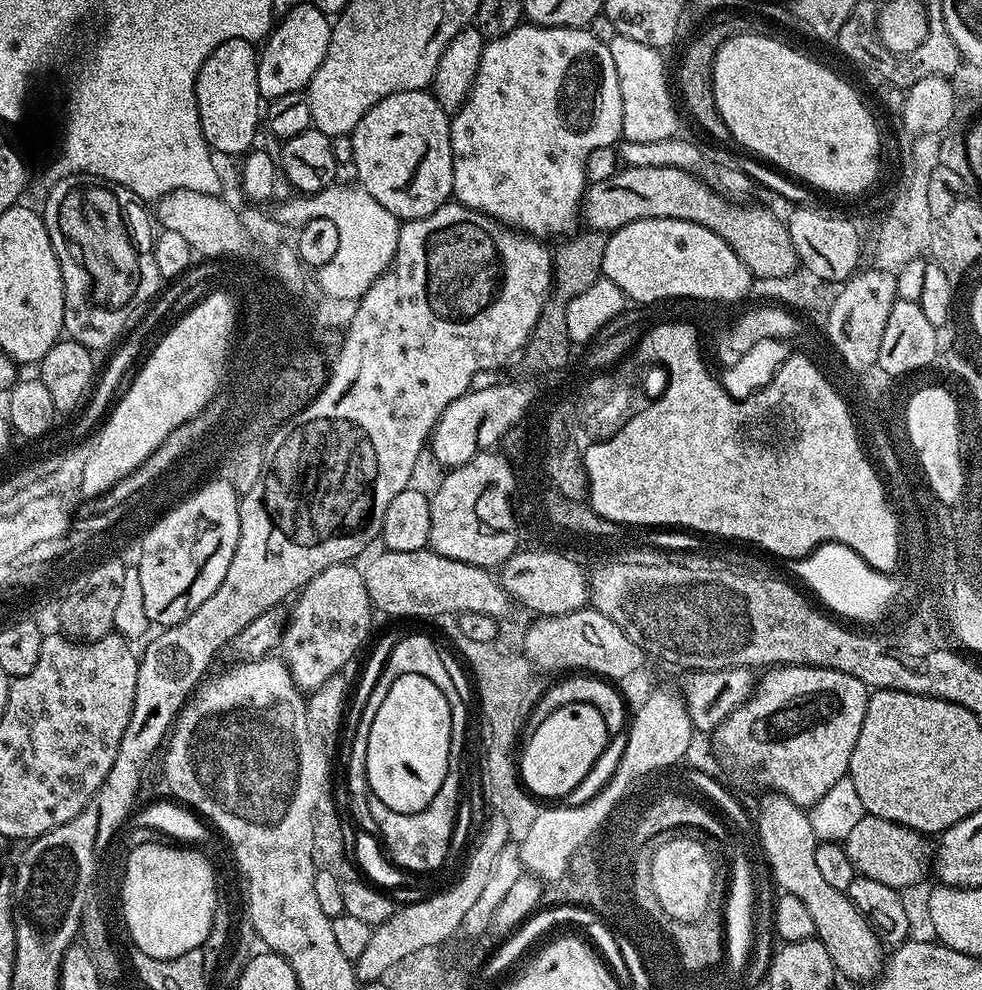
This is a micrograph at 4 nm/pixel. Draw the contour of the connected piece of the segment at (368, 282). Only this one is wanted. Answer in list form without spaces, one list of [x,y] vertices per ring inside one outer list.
[[[333,183],[319,192],[324,199],[322,214],[334,222],[338,230],[338,251],[326,266],[315,269],[314,276],[320,288],[332,300],[359,301],[370,290],[374,281],[392,265],[398,246],[401,221],[386,206],[374,202],[365,188],[352,184]]]

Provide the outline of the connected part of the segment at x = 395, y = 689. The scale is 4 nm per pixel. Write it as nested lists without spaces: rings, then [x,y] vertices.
[[[402,674],[397,676],[394,686],[386,694],[386,699],[375,705],[371,713],[370,736],[366,747],[365,774],[368,790],[390,810],[399,812],[420,812],[438,794],[442,782],[448,773],[448,757],[453,755],[452,748],[452,712],[453,705],[446,702],[446,694],[422,678],[422,674]]]

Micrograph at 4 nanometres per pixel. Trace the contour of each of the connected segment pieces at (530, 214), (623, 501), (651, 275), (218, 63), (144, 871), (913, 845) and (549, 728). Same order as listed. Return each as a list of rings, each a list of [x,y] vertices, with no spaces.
[[[522,22],[514,30],[510,30],[510,34],[499,36],[493,40],[487,41],[482,50],[482,58],[478,62],[478,74],[472,83],[472,89],[469,90],[468,96],[464,99],[464,105],[451,117],[450,120],[450,146],[452,147],[452,165],[454,166],[454,182],[452,183],[452,196],[459,203],[464,204],[470,210],[478,210],[482,214],[486,214],[490,218],[494,218],[498,223],[504,224],[507,228],[514,228],[518,232],[524,232],[527,236],[537,238],[549,238],[548,236],[560,236],[556,238],[567,238],[577,231],[582,224],[582,205],[584,203],[584,194],[586,185],[588,184],[588,176],[586,175],[586,158],[593,150],[598,150],[598,146],[613,146],[621,139],[623,130],[623,106],[622,92],[619,90],[618,73],[615,70],[614,61],[611,58],[610,50],[606,44],[598,42],[598,38],[594,38],[594,34],[589,32],[587,27],[583,28],[543,28],[540,24],[531,22]]]
[[[656,322],[651,325],[652,329],[656,331],[656,337],[654,338],[654,345],[658,345],[659,356],[664,356],[661,361],[663,370],[668,371],[668,385],[664,388],[664,393],[660,397],[653,399],[646,410],[642,411],[642,414],[638,414],[636,418],[631,419],[626,423],[626,426],[614,433],[606,441],[599,441],[596,445],[590,446],[584,453],[584,469],[588,475],[588,499],[587,502],[591,504],[592,508],[602,516],[602,518],[609,519],[610,522],[620,523],[623,526],[629,526],[629,524],[681,524],[684,528],[693,528],[696,532],[713,532],[716,536],[733,536],[736,540],[749,540],[752,544],[757,544],[760,548],[765,548],[768,552],[773,552],[776,556],[785,556],[789,562],[795,562],[802,556],[807,556],[809,552],[815,552],[817,548],[822,544],[841,544],[843,548],[849,548],[856,555],[861,556],[863,560],[868,561],[868,565],[871,568],[880,564],[880,568],[892,568],[892,563],[896,560],[896,527],[892,525],[892,516],[888,516],[888,508],[884,508],[884,497],[881,495],[880,487],[878,487],[876,479],[873,479],[869,474],[870,469],[864,464],[864,460],[858,459],[858,449],[856,438],[851,436],[851,427],[845,412],[843,412],[843,404],[840,404],[838,399],[838,391],[835,390],[834,385],[823,376],[822,370],[816,365],[816,361],[812,359],[811,355],[792,354],[787,361],[778,369],[776,376],[769,384],[761,389],[760,392],[756,392],[752,397],[747,397],[745,400],[735,400],[730,394],[723,388],[721,381],[716,376],[712,377],[708,373],[710,364],[705,357],[705,353],[702,351],[701,337],[698,335],[696,328],[689,324],[679,322]]]
[[[646,218],[630,222],[618,231],[611,233],[606,242],[603,279],[614,282],[629,301],[637,300],[640,304],[652,304],[683,296],[716,301],[721,306],[736,304],[752,288],[754,277],[742,258],[730,250],[730,246],[714,230],[698,226],[694,222],[675,220],[674,218]]]
[[[230,38],[204,59],[196,79],[196,105],[202,134],[213,153],[239,157],[257,143],[256,127],[262,124],[262,97],[258,90],[258,48],[253,41]]]
[[[140,848],[136,856],[126,856],[123,863],[124,885],[120,888],[120,904],[124,907],[124,924],[134,947],[159,960],[178,958],[178,954],[201,947],[210,934],[218,905],[213,861],[200,860],[200,856],[192,856],[192,852],[172,852],[172,848]]]
[[[867,814],[852,827],[842,843],[859,875],[874,878],[874,882],[883,882],[897,890],[905,890],[918,883],[927,872],[929,875],[934,860],[934,844],[925,833]]]
[[[563,704],[558,710],[554,710],[554,714],[546,718],[546,722],[542,722],[542,726],[531,729],[530,735],[532,737],[524,748],[524,756],[522,748],[518,769],[523,787],[536,798],[568,796],[577,787],[576,792],[593,775],[595,763],[598,762],[599,756],[609,741],[606,722],[600,711],[592,704]]]

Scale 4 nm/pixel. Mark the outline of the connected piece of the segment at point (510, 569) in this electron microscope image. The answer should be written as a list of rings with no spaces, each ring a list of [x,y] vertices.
[[[514,552],[498,569],[500,585],[517,605],[551,618],[577,612],[590,600],[590,576],[572,556],[562,552]]]

